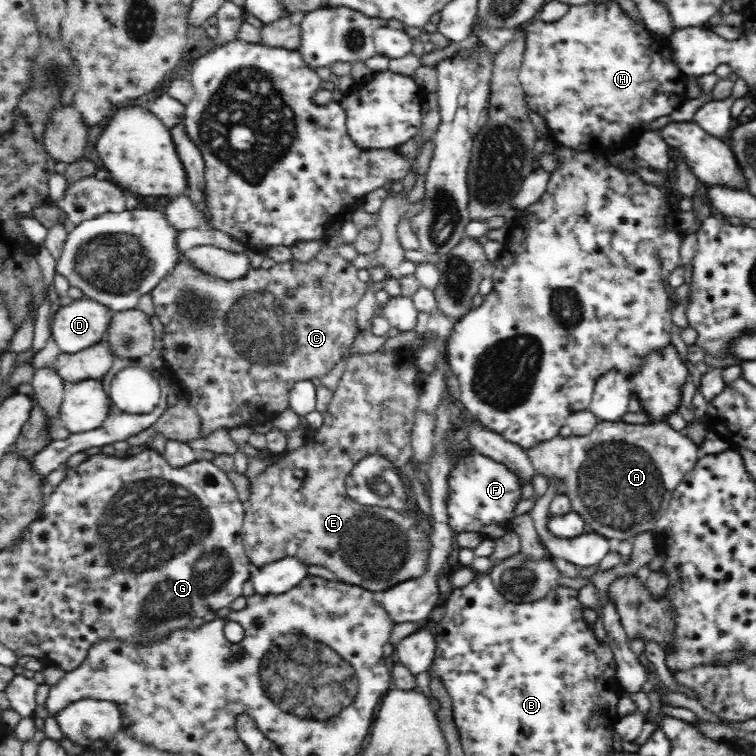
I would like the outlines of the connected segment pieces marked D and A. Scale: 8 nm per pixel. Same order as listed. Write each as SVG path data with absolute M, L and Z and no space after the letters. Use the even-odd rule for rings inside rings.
M82 298L73 301L70 305L60 307L57 314L49 319L51 326L51 335L58 343L62 353L76 353L88 346L92 346L94 342L105 338L106 330L109 325L106 319L106 309L104 305L96 302L94 299Z
M598 421L594 430L587 435L561 435L525 449L531 464L538 474L562 480L559 493L570 497L571 509L590 524L598 534L611 539L627 540L653 531L658 514L667 506L673 490L682 482L697 463L701 455L699 446L684 432L676 431L668 422L627 424L622 421Z

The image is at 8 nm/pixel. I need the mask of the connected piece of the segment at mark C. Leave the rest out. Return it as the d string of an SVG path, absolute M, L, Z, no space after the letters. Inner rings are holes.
M324 246L314 258L307 262L292 258L290 261L276 263L270 270L250 267L243 277L232 280L210 277L210 274L197 272L196 267L192 267L188 261L188 258L182 256L181 261L174 266L173 273L166 275L162 282L159 282L158 286L151 290L151 297L155 306L155 315L164 325L165 335L162 342L164 342L165 354L163 359L170 364L171 378L179 383L179 394L184 396L190 406L193 406L195 411L199 413L201 436L205 437L209 434L216 437L226 428L255 426L270 422L273 415L289 408L289 392L292 390L293 384L300 382L300 380L320 379L330 373L349 352L356 335L361 331L356 322L357 306L362 296L371 287L367 285L366 280L358 278L356 274L358 269L352 265L351 261L342 258L335 248Z

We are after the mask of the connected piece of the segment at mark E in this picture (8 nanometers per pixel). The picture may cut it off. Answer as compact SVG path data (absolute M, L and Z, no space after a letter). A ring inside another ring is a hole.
M380 348L375 352L355 352L348 356L345 361L345 367L338 388L333 392L333 397L327 406L327 410L321 414L323 423L316 429L314 436L306 440L308 444L292 451L283 452L276 461L266 466L265 470L257 475L251 484L250 505L245 508L241 535L247 558L254 566L261 567L271 562L276 562L281 558L296 557L310 565L325 566L328 570L332 570L332 572L336 574L337 580L348 585L355 585L370 590L372 593L388 590L396 586L396 584L402 584L402 582L406 582L406 580L416 580L416 578L422 578L422 576L426 574L429 561L429 550L431 549L431 537L430 533L425 532L423 520L419 518L422 512L419 510L416 500L414 500L415 492L412 483L407 476L407 472L403 469L411 460L411 430L415 423L415 414L419 410L418 400L422 384L423 379L421 378L421 372L414 363L412 355L403 355L401 350ZM372 455L378 455L388 459L388 461L394 465L394 469L398 470L398 474L401 475L402 486L405 486L406 493L408 493L408 506L406 506L406 510L394 510L388 507L368 508L366 505L356 504L354 500L351 500L348 496L345 483L348 473L359 460Z

